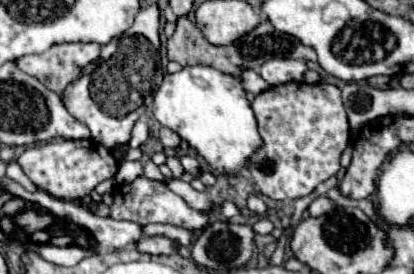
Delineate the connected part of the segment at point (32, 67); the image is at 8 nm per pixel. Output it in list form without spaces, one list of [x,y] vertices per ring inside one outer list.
[[[60,43],[52,45],[42,55],[24,55],[16,61],[16,65],[46,83],[54,93],[62,95],[62,91],[78,79],[82,69],[98,59],[100,45],[96,43]]]

